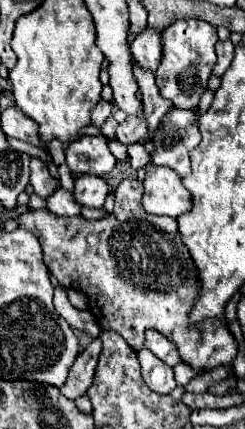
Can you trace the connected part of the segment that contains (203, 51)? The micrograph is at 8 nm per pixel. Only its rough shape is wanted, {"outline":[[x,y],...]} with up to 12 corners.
{"outline":[[216,28],[162,32],[156,86],[176,108],[200,104],[216,66]]}

